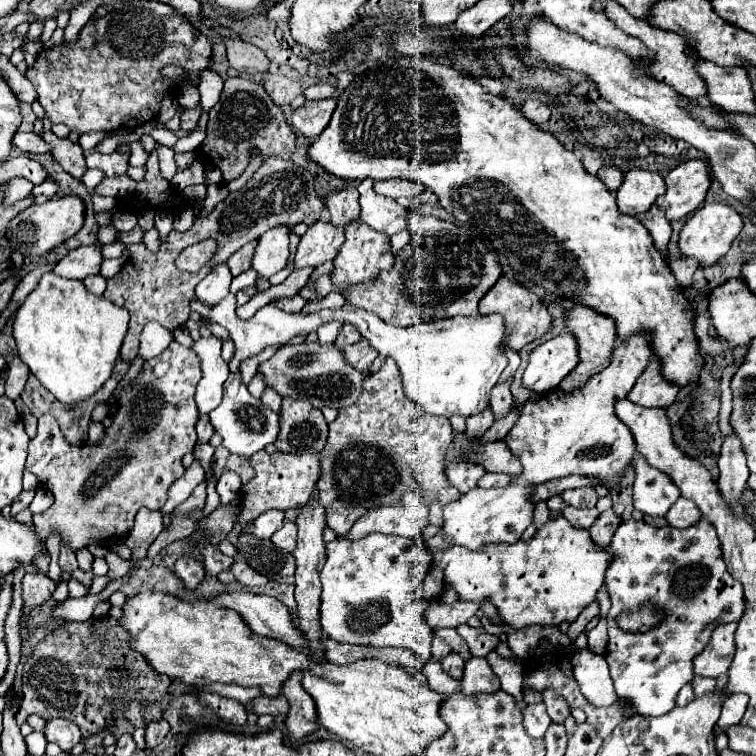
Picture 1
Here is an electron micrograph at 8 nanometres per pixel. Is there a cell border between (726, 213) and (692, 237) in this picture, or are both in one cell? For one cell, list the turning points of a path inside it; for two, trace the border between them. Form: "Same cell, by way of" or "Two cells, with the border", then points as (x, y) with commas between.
Same cell, by way of (712, 216)

